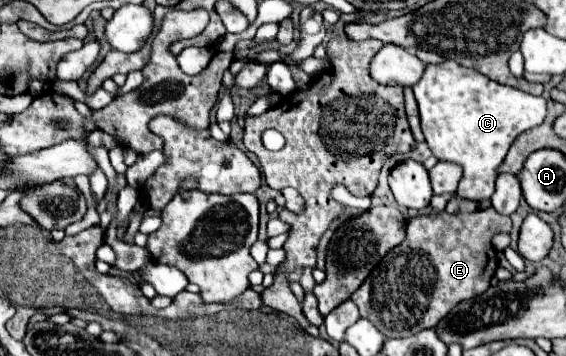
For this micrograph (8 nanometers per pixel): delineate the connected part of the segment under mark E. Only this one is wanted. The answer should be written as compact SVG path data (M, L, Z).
M492 207L476 209L474 213L464 213L464 215L448 215L446 211L418 215L408 221L408 237L406 237L408 253L404 251L404 245L388 251L350 299L358 305L360 317L376 325L384 337L410 337L414 333L430 329L460 301L482 295L490 287L490 279L498 267L498 257L492 245L492 237L498 231L510 233L510 229L512 229L510 217L500 215Z

